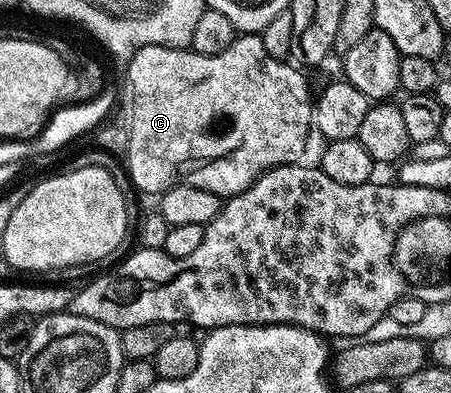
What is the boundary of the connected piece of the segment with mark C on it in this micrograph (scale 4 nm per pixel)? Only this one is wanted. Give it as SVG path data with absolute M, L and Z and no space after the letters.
M238 35L237 40L231 42L231 46L227 46L227 50L223 50L223 54L199 54L198 52L190 50L188 47L167 48L165 46L158 46L157 44L148 44L147 46L140 48L134 56L128 57L127 64L129 64L129 88L133 91L131 105L134 108L134 118L132 119L130 128L130 146L127 153L127 167L129 169L129 176L133 180L133 186L137 189L138 193L145 194L145 192L154 192L154 194L160 194L165 192L168 188L172 188L175 182L180 182L183 184L190 184L191 186L199 186L199 190L211 190L211 194L215 194L222 198L238 196L240 192L246 192L246 190L250 188L250 186L252 186L263 173L271 171L272 168L278 168L284 164L300 164L306 159L305 147L309 144L309 128L311 132L311 129L314 127L313 114L315 111L314 101L311 98L309 101L309 80L299 69L292 68L292 66L289 65L289 62L271 58L271 54L267 54L267 46L263 46L260 35Z

